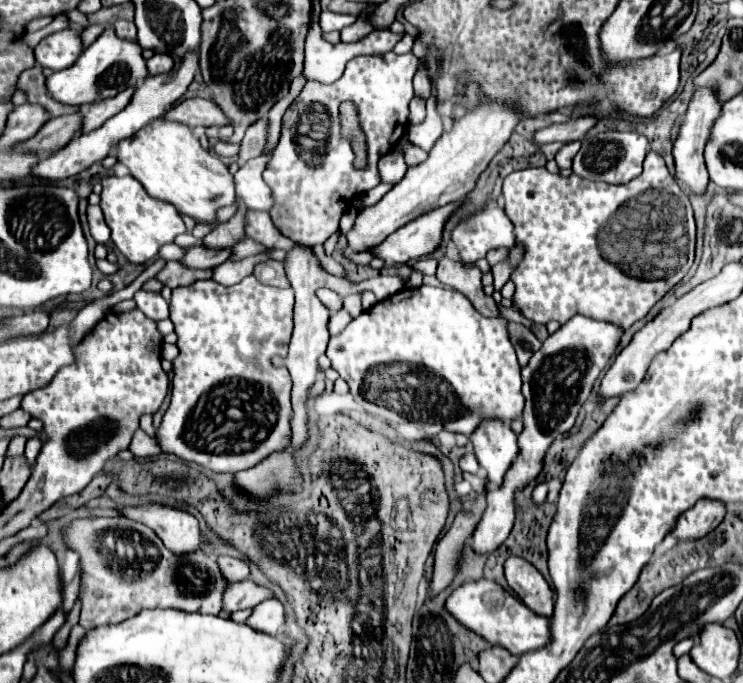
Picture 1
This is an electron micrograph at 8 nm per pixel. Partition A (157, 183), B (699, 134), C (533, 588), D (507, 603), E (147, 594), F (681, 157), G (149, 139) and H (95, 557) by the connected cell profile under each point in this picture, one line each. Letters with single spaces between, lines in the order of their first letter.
A G
B F
C
D
E H

